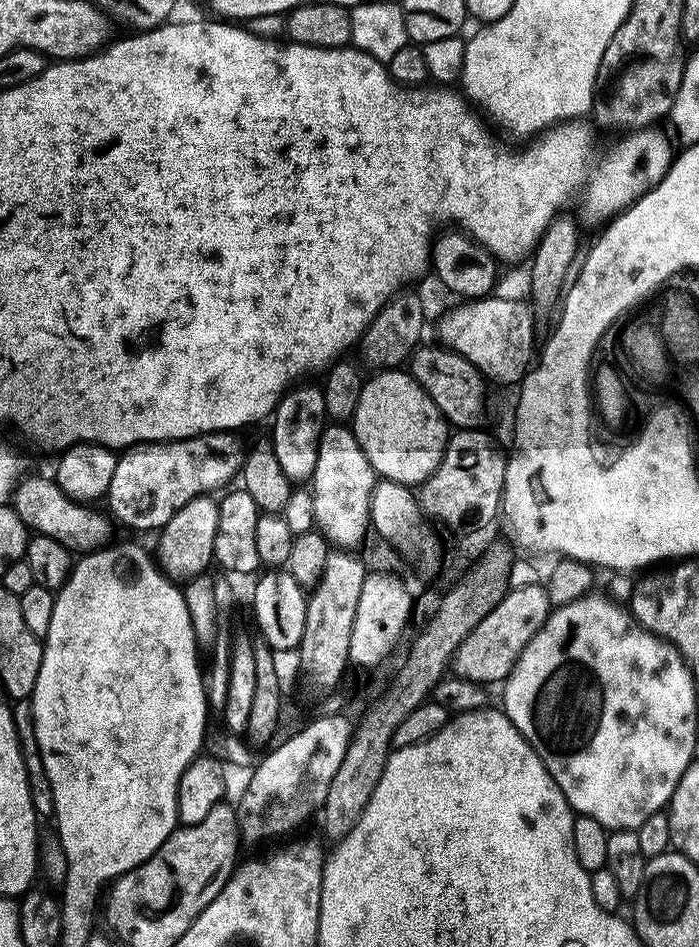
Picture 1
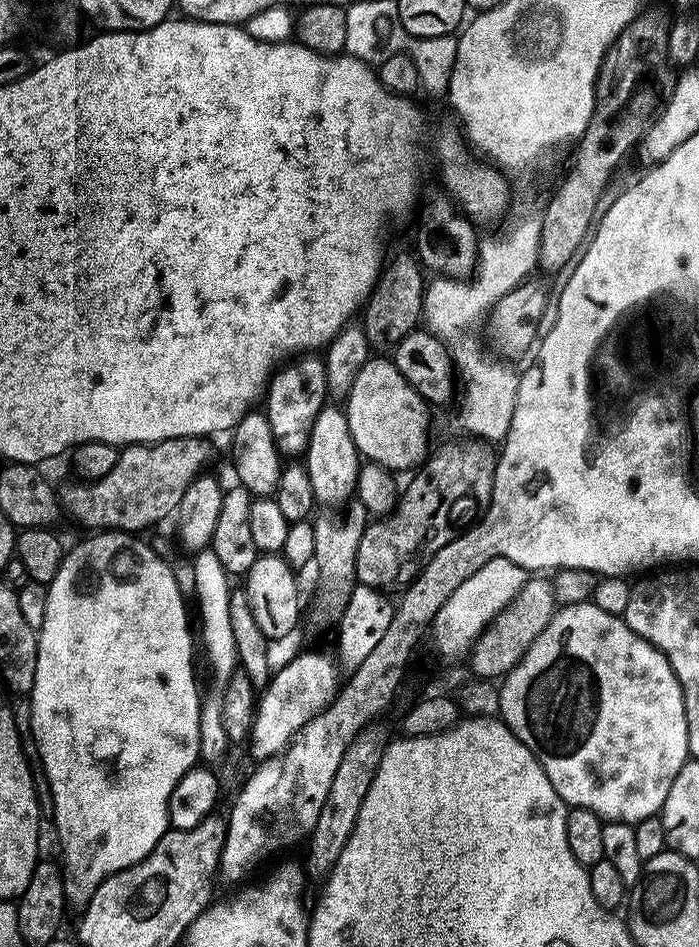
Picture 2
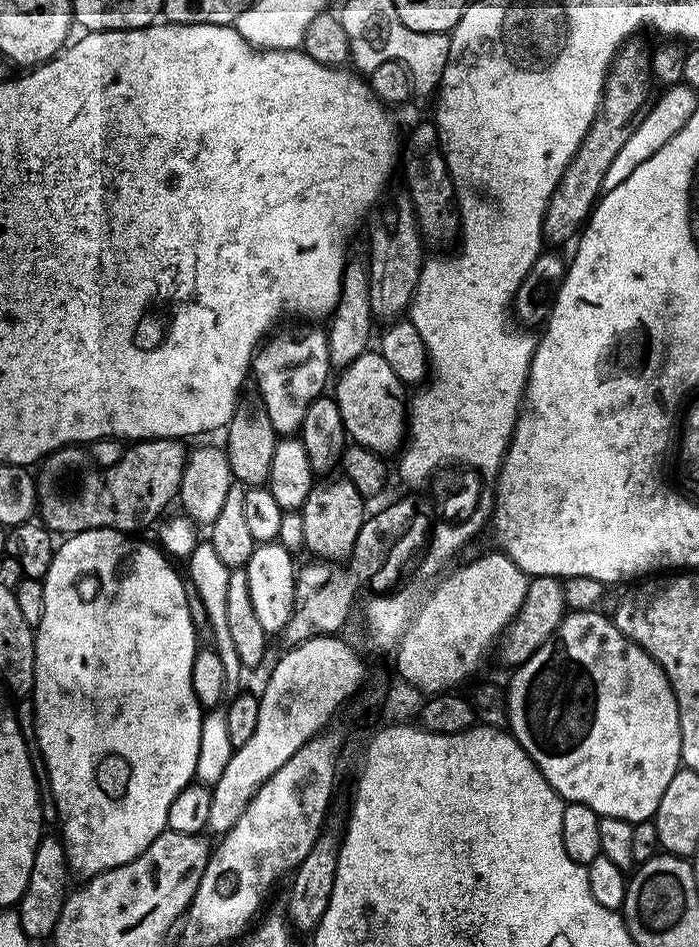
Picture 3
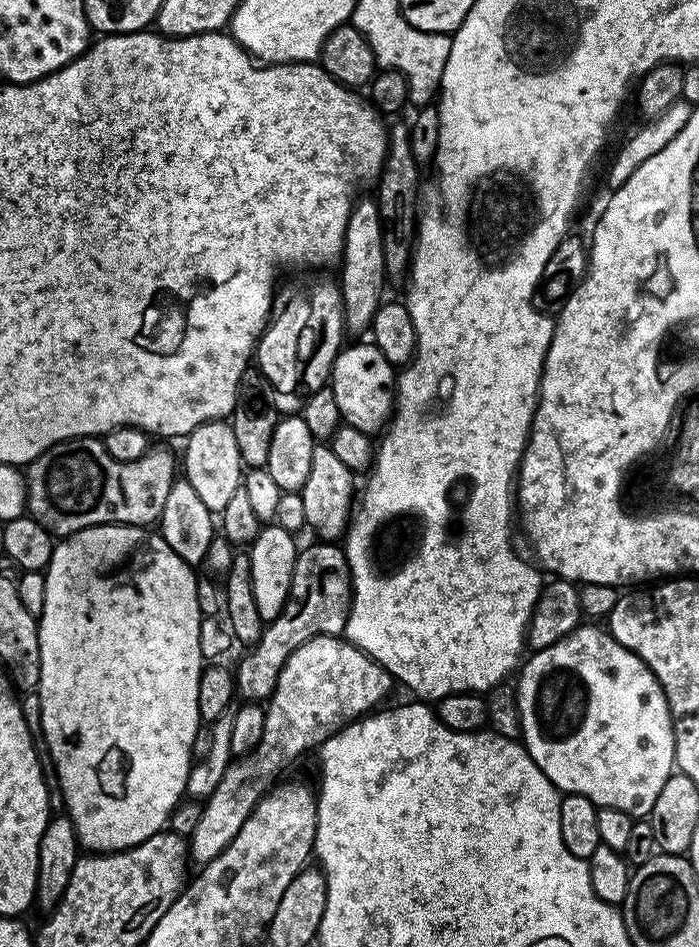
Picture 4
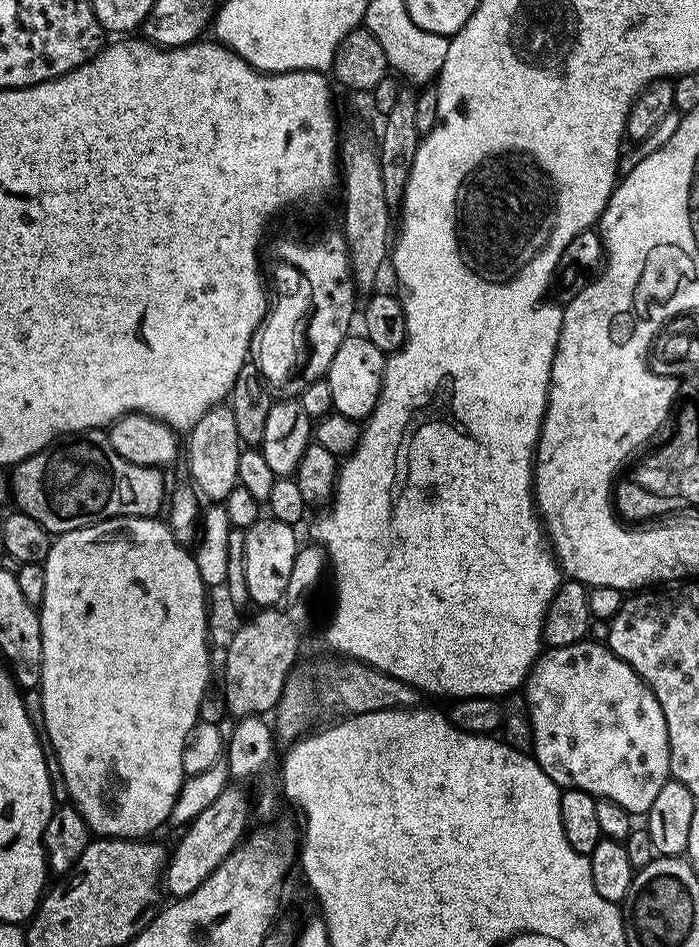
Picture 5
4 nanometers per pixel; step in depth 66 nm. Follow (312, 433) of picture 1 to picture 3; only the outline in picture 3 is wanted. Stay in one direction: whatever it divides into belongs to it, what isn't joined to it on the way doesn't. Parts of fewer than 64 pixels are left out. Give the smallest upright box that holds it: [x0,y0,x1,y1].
[251,327,334,434]

